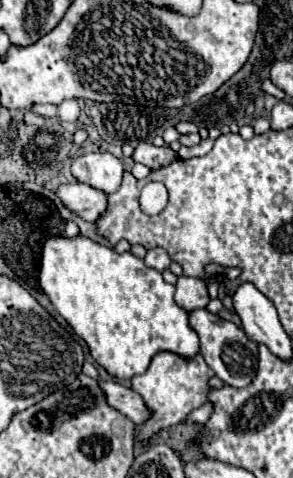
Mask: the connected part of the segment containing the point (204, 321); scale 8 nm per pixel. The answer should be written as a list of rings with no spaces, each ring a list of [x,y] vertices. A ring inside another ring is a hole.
[[[204,308],[190,312],[190,324],[200,338],[200,354],[224,384],[234,388],[244,388],[254,380],[256,368],[258,368],[258,344],[252,342],[240,326],[236,326],[234,322],[222,320],[220,316],[210,314]]]

